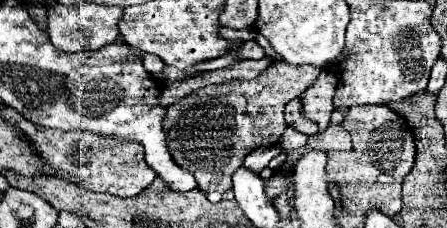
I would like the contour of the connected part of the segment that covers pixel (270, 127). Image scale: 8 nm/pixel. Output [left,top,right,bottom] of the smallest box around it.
[163,62,335,190]

